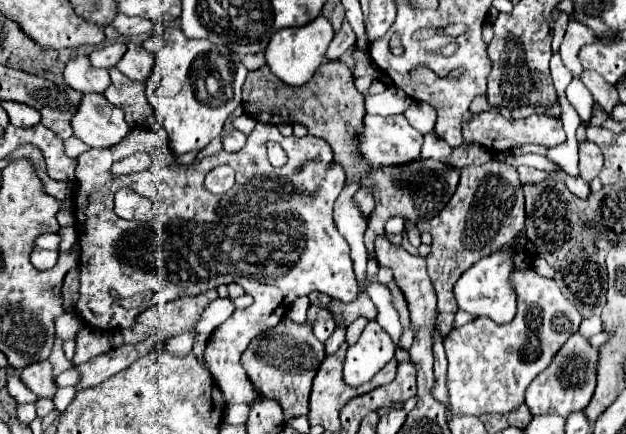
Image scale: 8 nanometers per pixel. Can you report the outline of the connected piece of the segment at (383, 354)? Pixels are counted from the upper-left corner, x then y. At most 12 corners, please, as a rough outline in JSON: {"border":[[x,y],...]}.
{"border":[[369,320],[349,346],[349,386],[371,380],[395,354],[391,336]]}

